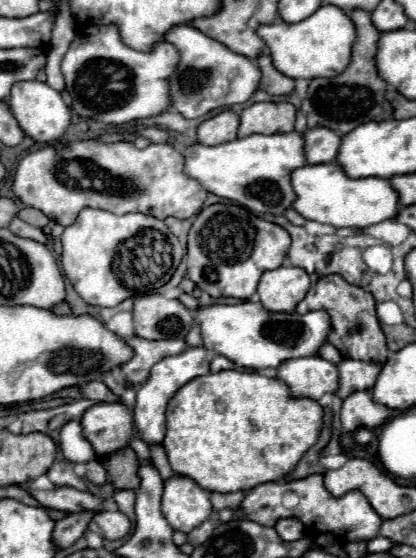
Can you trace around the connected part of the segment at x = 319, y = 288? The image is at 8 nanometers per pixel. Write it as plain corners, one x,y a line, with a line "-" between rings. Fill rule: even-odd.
330,274
320,278
306,294
306,298
296,306
298,314
312,312
312,310
326,310
332,318
332,334
328,338
330,344
334,344
344,358
352,360
374,360
374,362
386,362
388,358
388,346
384,332
380,328
380,322
376,318
376,302
374,296
360,286
348,284
342,276

